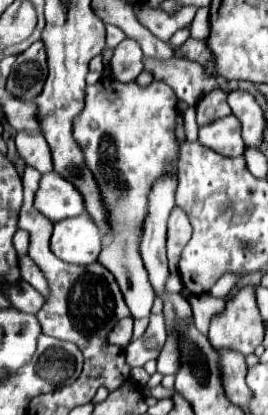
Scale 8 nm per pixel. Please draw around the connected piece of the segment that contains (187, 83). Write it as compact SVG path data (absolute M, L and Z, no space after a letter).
M143 58L143 66L147 72L153 74L155 80L161 80L169 84L177 98L187 102L189 106L195 106L201 96L217 88L217 80L205 80L205 72L197 68L191 60L185 58L167 58L167 60L157 60L157 58Z

